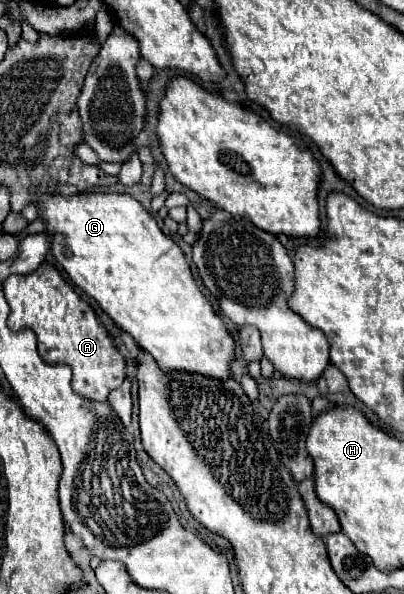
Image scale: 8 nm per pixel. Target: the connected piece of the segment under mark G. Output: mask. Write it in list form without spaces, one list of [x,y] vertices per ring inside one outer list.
[[[81,193],[81,195],[69,195],[69,197],[45,197],[45,201],[37,201],[37,203],[41,205],[41,217],[47,221],[47,231],[53,235],[51,251],[53,251],[55,259],[61,263],[61,267],[67,271],[71,281],[77,287],[81,287],[87,295],[91,295],[101,305],[101,309],[123,331],[127,331],[141,345],[141,349],[145,349],[161,365],[163,371],[167,371],[167,373],[187,371],[187,373],[195,373],[195,375],[203,375],[203,377],[219,379],[219,381],[225,381],[231,377],[231,363],[235,361],[235,337],[231,335],[231,331],[227,329],[223,319],[215,313],[215,309],[213,309],[211,301],[205,297],[205,293],[199,289],[199,285],[191,273],[191,265],[185,259],[183,249],[159,229],[155,217],[143,205],[139,205],[137,199],[133,199],[131,195],[125,195],[125,193]]]

